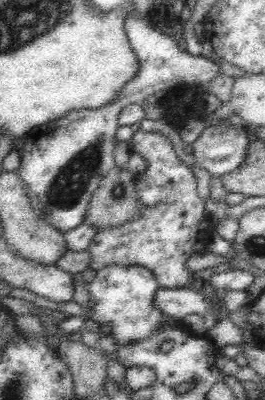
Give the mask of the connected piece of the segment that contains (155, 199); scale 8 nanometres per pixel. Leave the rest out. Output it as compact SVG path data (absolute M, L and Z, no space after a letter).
M144 131L144 133L134 134L131 141L134 141L134 143L130 142L131 151L139 153L146 160L146 169L136 174L134 185L143 210L136 221L116 226L116 229L97 231L87 250L91 258L89 269L98 271L108 265L138 265L152 272L160 288L184 288L194 279L194 272L186 269L186 261L194 253L204 254L208 251L215 224L206 217L205 202L198 196L194 172L178 157L167 135L161 131Z

